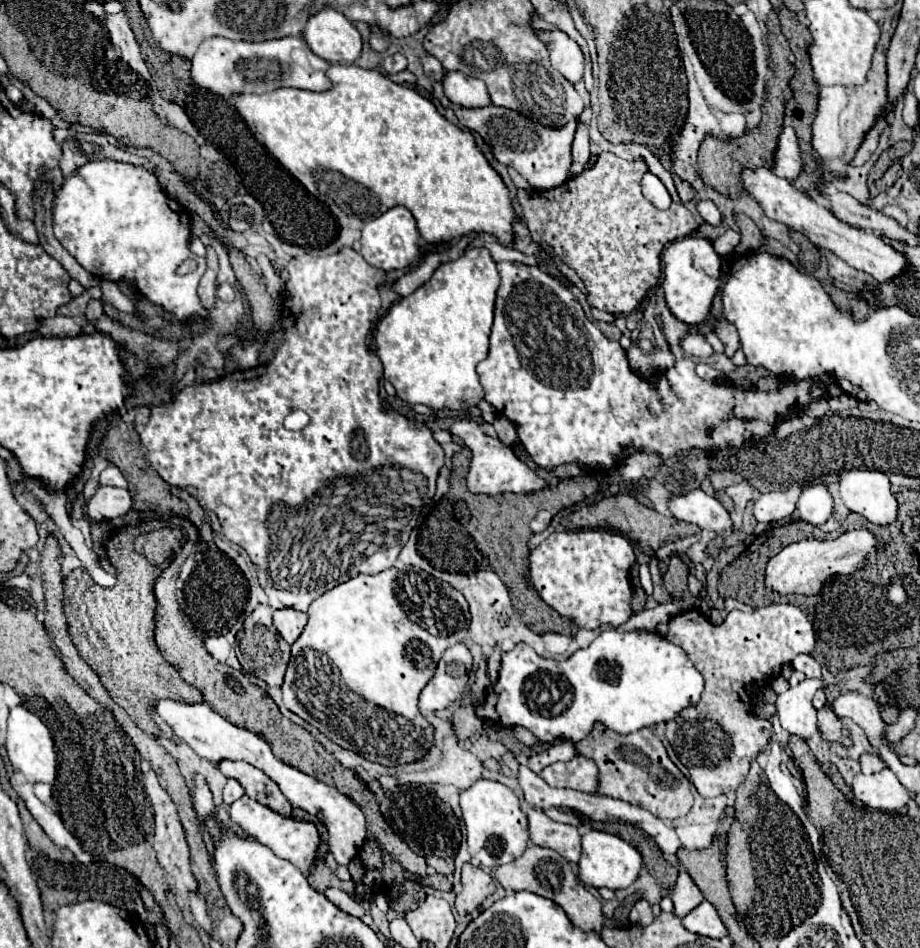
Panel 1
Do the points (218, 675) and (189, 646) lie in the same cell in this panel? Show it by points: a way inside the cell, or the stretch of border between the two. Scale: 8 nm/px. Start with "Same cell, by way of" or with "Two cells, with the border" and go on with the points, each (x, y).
Same cell, by way of (210, 678)

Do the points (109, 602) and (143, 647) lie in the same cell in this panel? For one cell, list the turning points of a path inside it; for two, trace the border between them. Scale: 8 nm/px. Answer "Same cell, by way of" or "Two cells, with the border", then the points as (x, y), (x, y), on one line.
Same cell, by way of (133, 628)

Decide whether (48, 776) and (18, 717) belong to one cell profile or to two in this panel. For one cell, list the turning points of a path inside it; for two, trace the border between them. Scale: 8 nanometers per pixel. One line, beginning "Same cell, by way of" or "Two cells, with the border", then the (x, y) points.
Same cell, by way of (28, 747)

